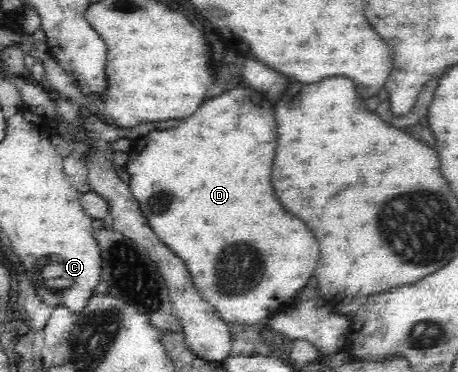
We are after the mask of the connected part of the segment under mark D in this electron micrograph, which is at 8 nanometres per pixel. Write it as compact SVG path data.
M238 87L232 91L232 95L224 95L218 101L204 101L196 113L192 117L188 117L186 121L182 121L178 127L168 129L168 131L152 131L150 130L145 136L133 139L131 152L126 168L131 175L130 189L138 203L140 209L150 227L158 233L158 237L162 239L162 243L170 248L183 263L186 264L190 275L192 276L195 288L204 296L204 299L214 306L217 315L220 315L222 321L226 325L234 323L256 323L264 317L274 317L278 313L284 311L286 306L292 303L294 293L308 281L308 277L312 275L312 271L316 269L318 263L318 241L314 239L312 231L292 213L288 213L286 209L282 209L282 205L278 203L278 197L274 193L274 187L270 185L270 169L274 165L274 107L270 107L270 103L266 99L258 101L258 109L232 109L232 101L234 99L254 99L258 93L254 89Z

